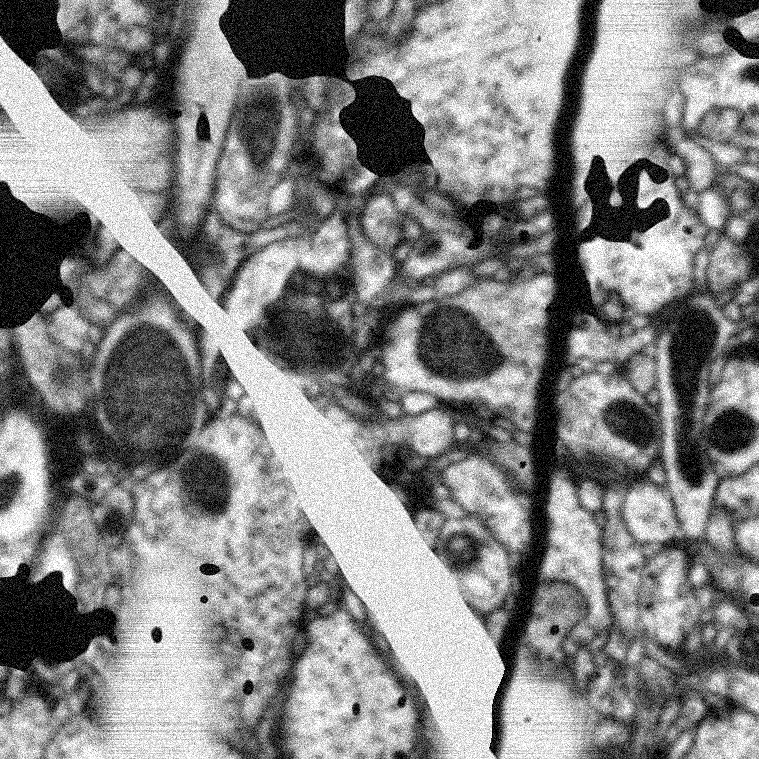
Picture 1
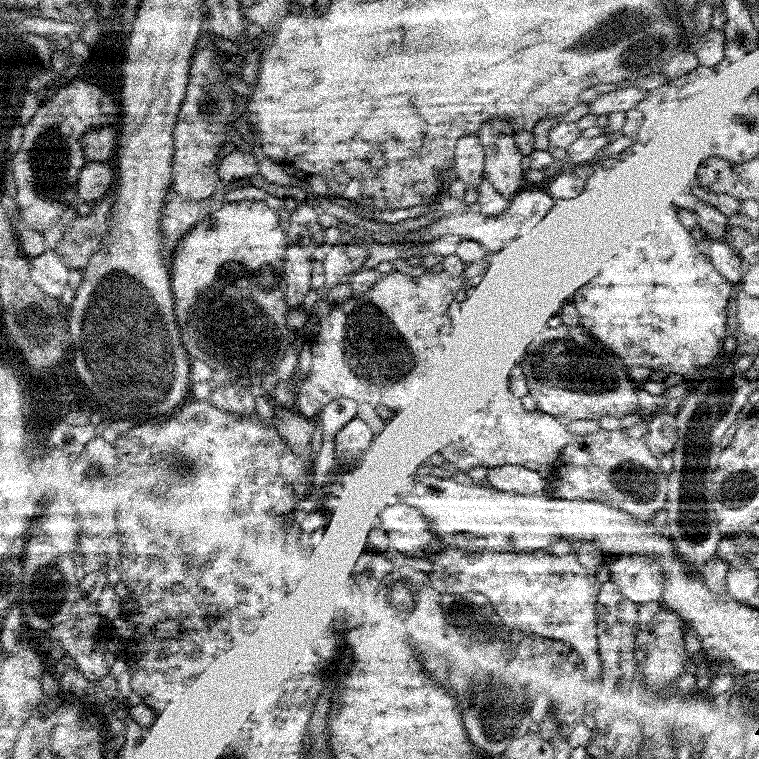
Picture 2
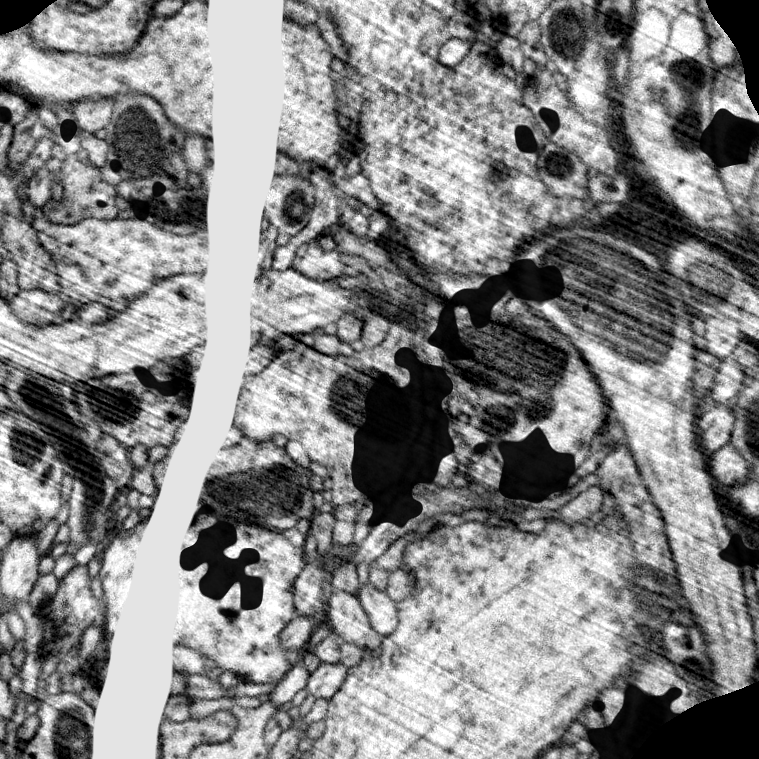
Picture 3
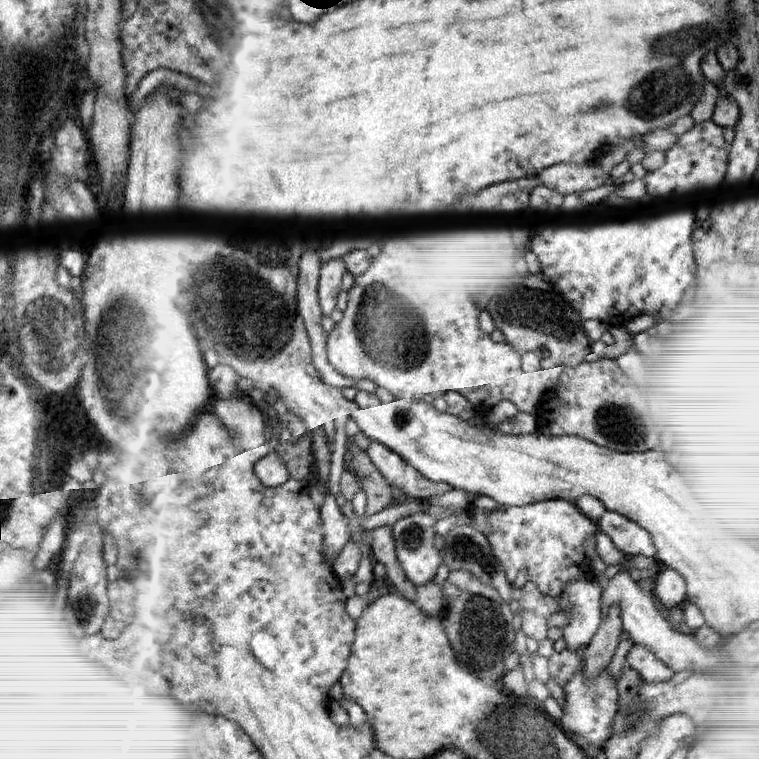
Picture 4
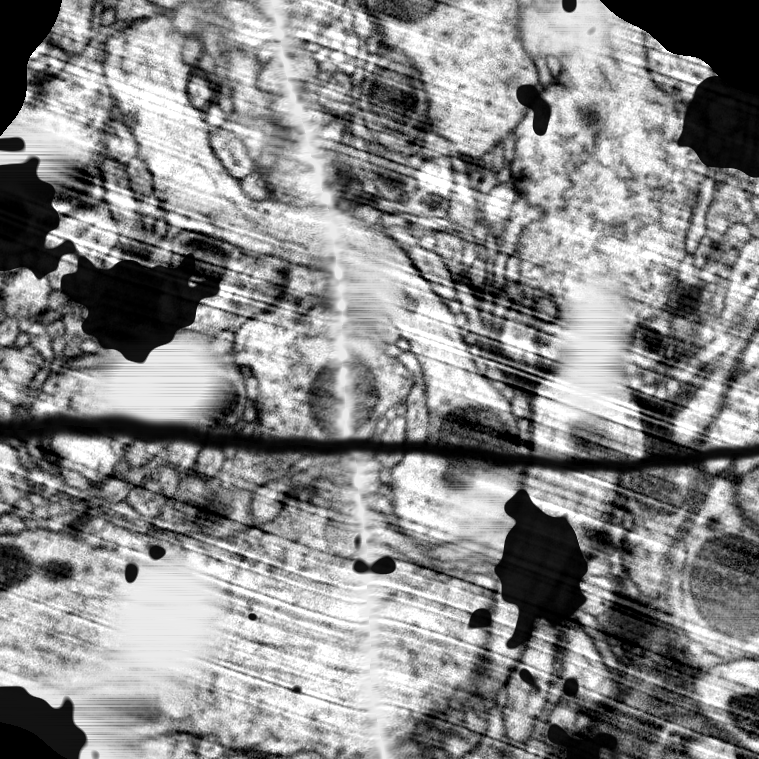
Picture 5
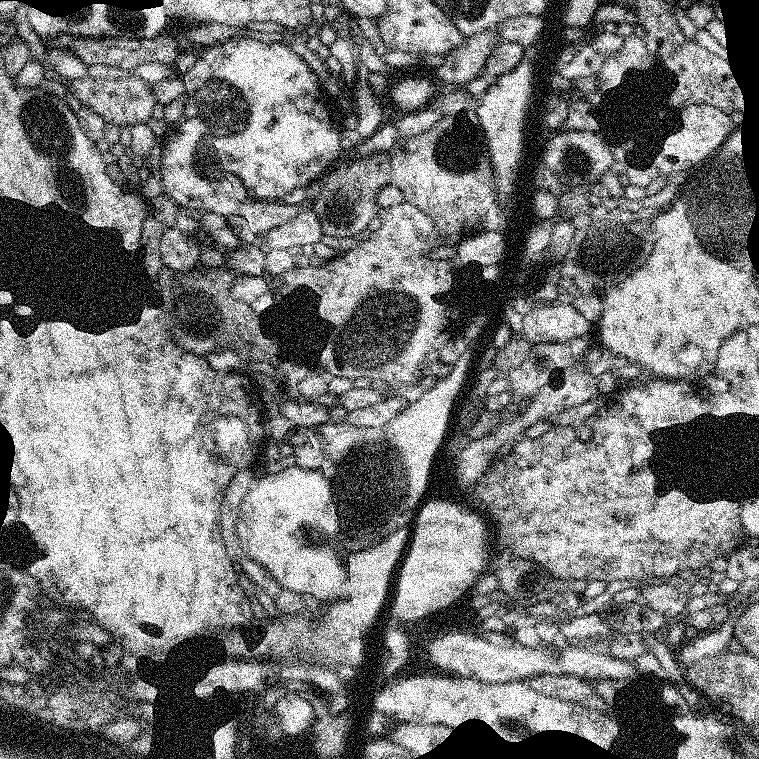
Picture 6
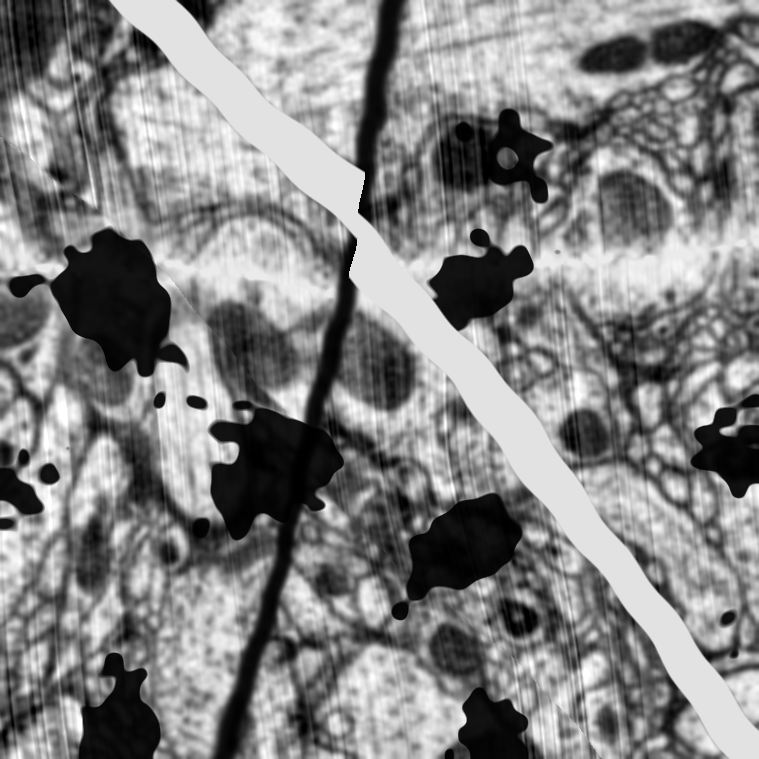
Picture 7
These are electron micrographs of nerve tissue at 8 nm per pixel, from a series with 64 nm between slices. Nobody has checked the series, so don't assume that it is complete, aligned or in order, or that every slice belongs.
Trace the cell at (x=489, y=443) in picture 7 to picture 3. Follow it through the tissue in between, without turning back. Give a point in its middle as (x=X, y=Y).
(x=144, y=409)

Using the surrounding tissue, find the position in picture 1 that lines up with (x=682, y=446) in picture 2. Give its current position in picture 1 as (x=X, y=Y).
(x=665, y=387)

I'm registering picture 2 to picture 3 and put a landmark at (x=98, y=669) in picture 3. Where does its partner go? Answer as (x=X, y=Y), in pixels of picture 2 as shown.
(x=753, y=246)

